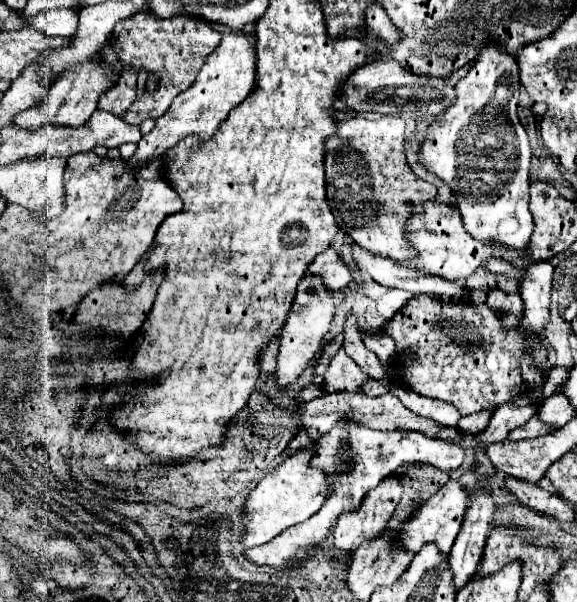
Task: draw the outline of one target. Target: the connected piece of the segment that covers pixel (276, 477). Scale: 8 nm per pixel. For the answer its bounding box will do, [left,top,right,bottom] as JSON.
[242,442,332,548]

